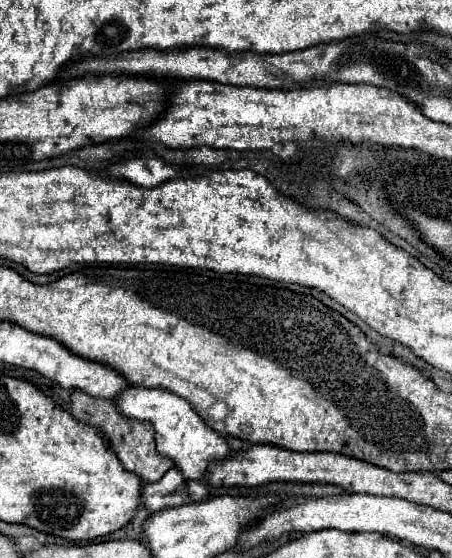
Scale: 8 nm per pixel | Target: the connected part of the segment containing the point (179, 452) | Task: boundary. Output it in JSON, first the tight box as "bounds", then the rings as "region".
{"bounds":[113,387,227,481],"region":[[[127,387],[113,399],[117,413],[121,413],[125,419],[131,421],[143,421],[151,423],[155,429],[155,443],[157,443],[157,453],[163,457],[169,457],[177,469],[183,473],[187,481],[191,479],[201,479],[207,465],[215,459],[227,457],[227,441],[221,437],[217,431],[213,431],[195,411],[193,407],[163,389],[145,389],[145,387]]]}

